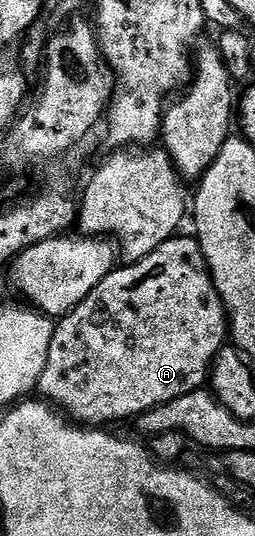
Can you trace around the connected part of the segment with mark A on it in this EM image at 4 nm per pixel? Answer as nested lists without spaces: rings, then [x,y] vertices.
[[[185,233],[178,234],[176,237],[163,241],[163,245],[159,245],[159,249],[155,249],[155,253],[151,253],[147,257],[143,257],[137,263],[130,263],[128,265],[118,266],[107,277],[103,277],[103,281],[99,285],[95,285],[95,289],[91,289],[91,293],[87,293],[87,297],[81,302],[74,311],[69,312],[68,315],[60,316],[56,320],[53,336],[51,337],[51,349],[47,353],[47,369],[43,369],[43,377],[39,384],[39,395],[42,400],[48,401],[56,410],[64,413],[74,424],[84,425],[90,429],[101,429],[106,425],[113,425],[109,423],[117,423],[120,419],[129,419],[129,421],[136,420],[137,416],[143,414],[144,411],[150,411],[156,407],[161,407],[167,401],[175,401],[175,397],[183,397],[187,393],[192,391],[202,390],[206,386],[207,380],[211,375],[211,368],[213,366],[214,359],[217,358],[217,354],[221,351],[222,347],[227,343],[227,332],[229,330],[229,321],[225,313],[225,306],[223,301],[219,297],[219,293],[215,289],[213,284],[213,278],[209,275],[209,266],[205,260],[205,255],[201,252],[201,244],[197,242],[196,238],[185,236]]]

